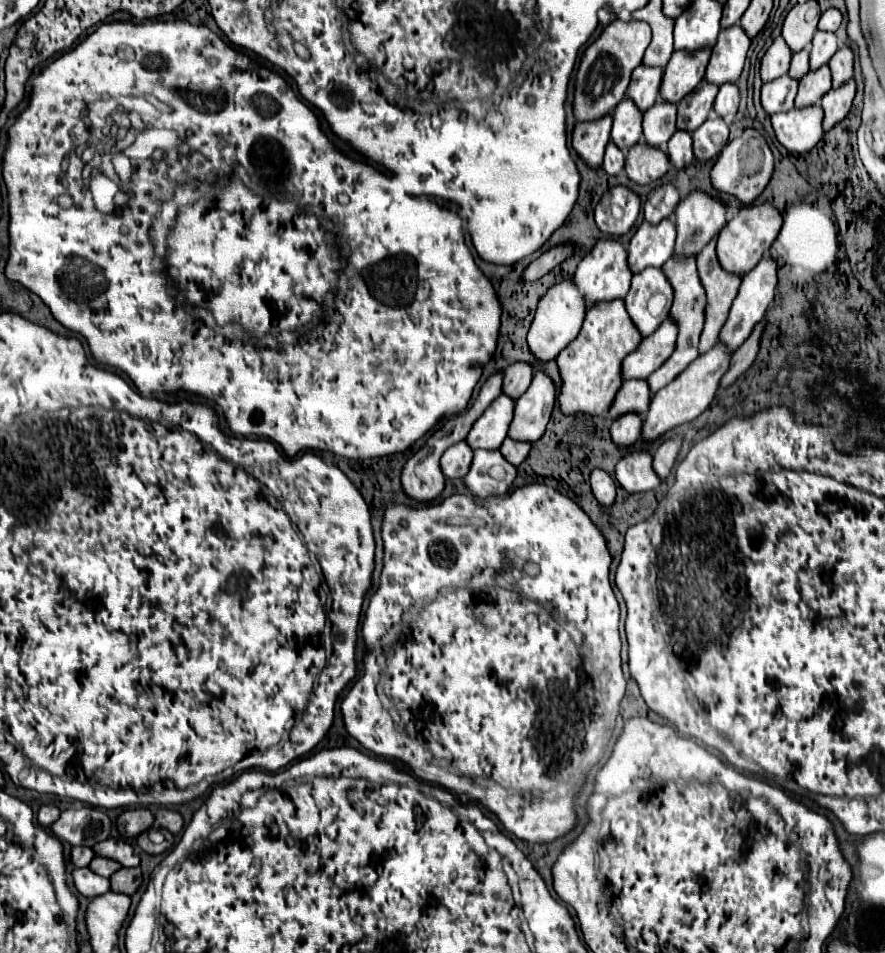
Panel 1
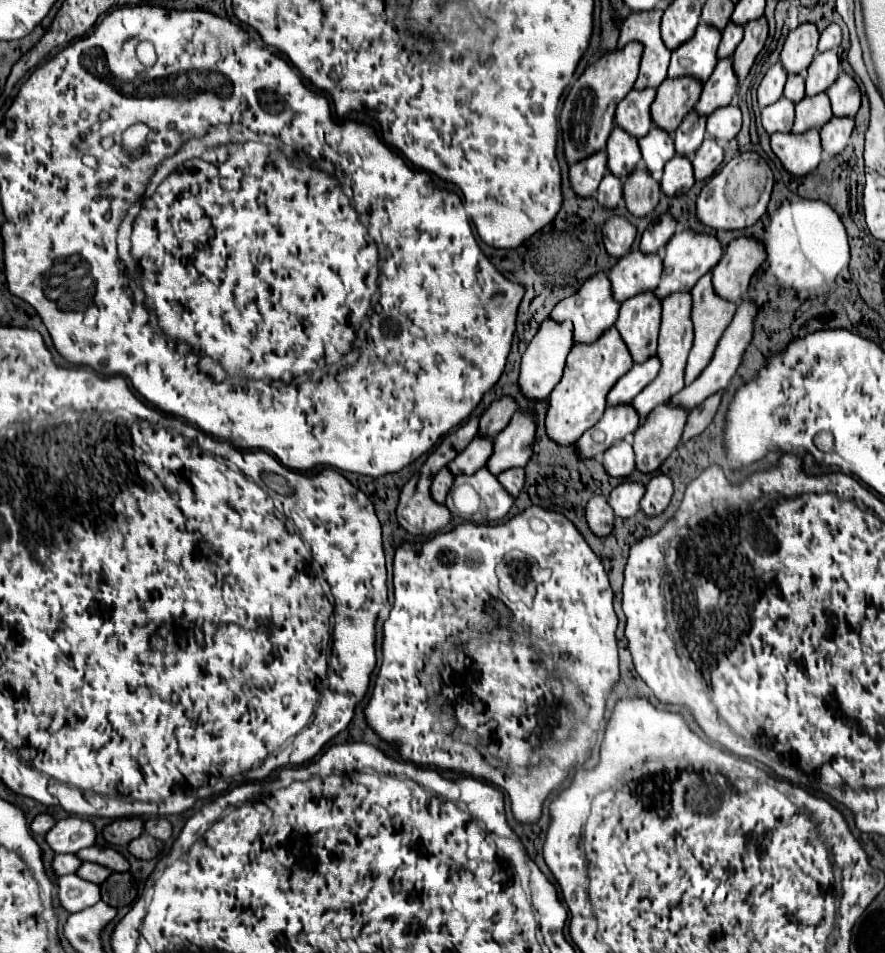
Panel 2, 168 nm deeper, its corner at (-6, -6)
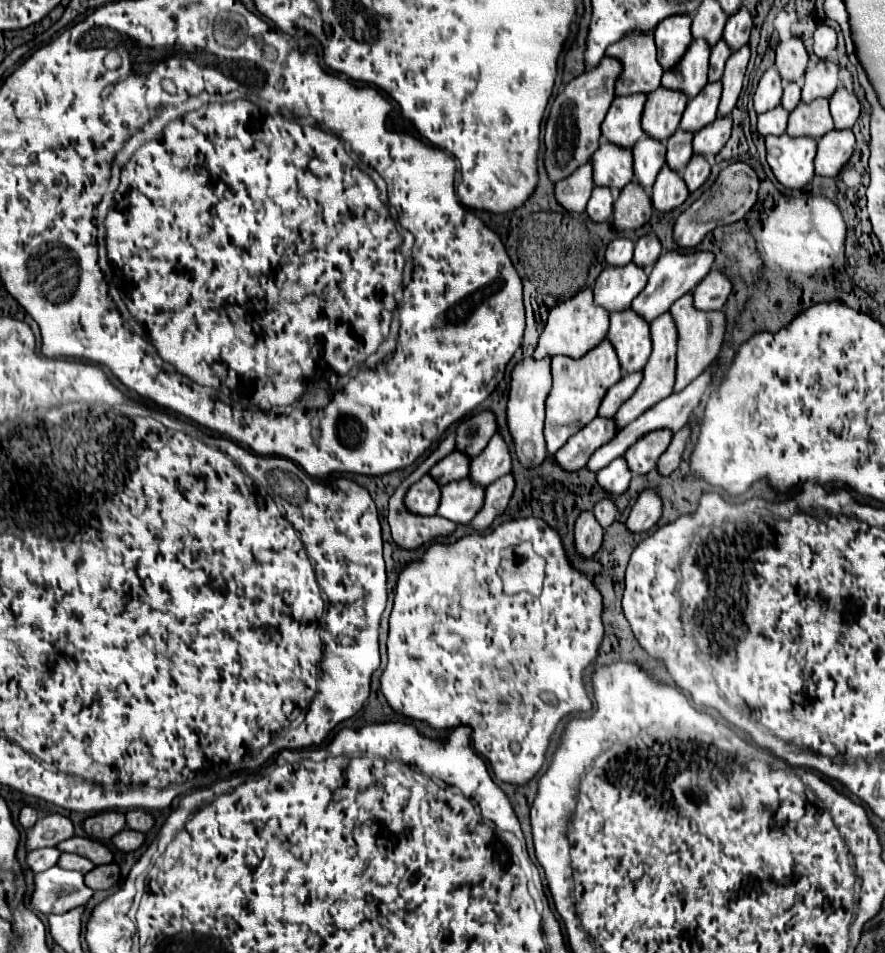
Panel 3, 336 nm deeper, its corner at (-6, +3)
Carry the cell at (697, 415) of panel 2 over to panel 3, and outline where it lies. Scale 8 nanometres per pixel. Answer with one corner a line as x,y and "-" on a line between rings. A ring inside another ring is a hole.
684,424
684,426
674,434
674,438
672,438
672,442
670,442
670,446
668,446
668,450
664,452
664,456
662,456
660,462
658,462
660,474
672,474
672,472
678,468
680,458
682,458
682,452
684,452
688,440
690,440
690,434
692,434
690,424

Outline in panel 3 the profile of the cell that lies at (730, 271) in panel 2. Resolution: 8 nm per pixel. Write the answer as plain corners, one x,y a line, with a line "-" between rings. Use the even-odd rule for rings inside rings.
714,266
712,272
696,286
694,306
698,306
698,310
722,310
730,292
732,280
722,270
718,270
718,266

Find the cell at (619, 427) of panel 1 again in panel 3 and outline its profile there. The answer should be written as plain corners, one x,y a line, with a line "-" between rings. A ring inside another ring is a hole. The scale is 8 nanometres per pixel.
624,456
614,458
606,468
598,472
598,484
612,496
620,496
622,492
626,492
630,478
632,474

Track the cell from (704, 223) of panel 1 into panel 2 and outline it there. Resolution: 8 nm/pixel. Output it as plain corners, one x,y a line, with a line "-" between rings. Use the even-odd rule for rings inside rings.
682,229
668,241
668,245
664,249
662,281
660,281
658,289
654,289
654,293
658,293
658,299
664,301
670,293
690,291
702,275
706,275
708,271
712,271
716,267
720,257
722,257
722,245
714,235
704,235
704,233
694,233
690,229

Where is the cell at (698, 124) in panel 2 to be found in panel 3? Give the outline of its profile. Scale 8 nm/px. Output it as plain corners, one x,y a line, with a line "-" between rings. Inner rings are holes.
678,128
674,132
674,136
670,136
670,140
666,140
666,146
668,146
666,162
670,164
670,168
680,172
688,164
688,160
692,156
692,136
694,134

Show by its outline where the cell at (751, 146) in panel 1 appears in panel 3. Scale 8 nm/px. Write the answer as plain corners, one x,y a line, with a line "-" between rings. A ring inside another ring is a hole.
738,160
728,164
718,174
718,178
710,186
710,190
706,190
692,206
688,206
678,216
676,226
674,226
674,240
678,242
678,246
680,248
694,248
714,228
728,226
728,224
742,220
746,216
746,212
750,212
750,208
758,202
758,188
760,188
760,180
758,180
758,174
754,172
754,168
750,164
738,162

